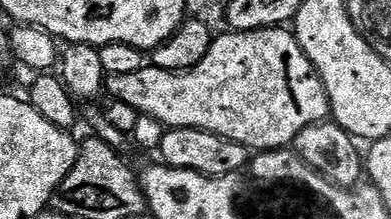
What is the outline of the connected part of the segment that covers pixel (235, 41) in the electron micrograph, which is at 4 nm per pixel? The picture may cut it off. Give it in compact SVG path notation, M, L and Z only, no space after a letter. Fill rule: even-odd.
M284 28L256 29L250 33L222 32L214 36L207 55L186 73L172 73L146 67L131 75L115 75L106 80L104 92L127 107L135 107L139 115L150 116L170 129L202 129L220 137L246 145L250 151L283 149L307 127L330 116L329 100L323 83L314 71L307 55L299 47L296 36Z

